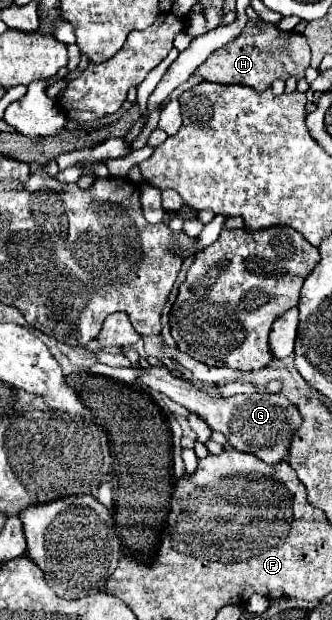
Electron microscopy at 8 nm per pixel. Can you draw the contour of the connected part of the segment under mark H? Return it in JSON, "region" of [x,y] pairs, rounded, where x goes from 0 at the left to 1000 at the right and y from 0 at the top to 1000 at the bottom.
{"region":[[[750,34],[732,53],[678,76],[642,82],[630,95],[587,115],[587,121],[599,121],[611,131],[642,131],[642,134],[744,137],[786,150],[810,144],[828,127],[870,127],[870,124],[889,124],[895,131],[913,127],[931,98],[937,98],[937,82],[913,56],[852,53],[822,37],[792,37],[792,44],[774,44],[762,34]]]}

